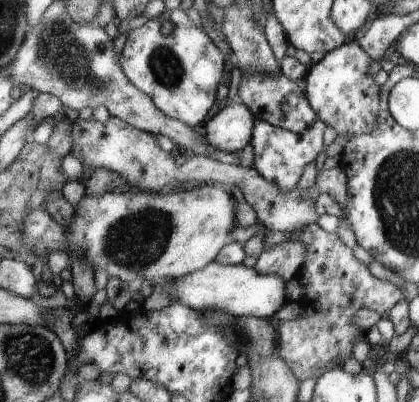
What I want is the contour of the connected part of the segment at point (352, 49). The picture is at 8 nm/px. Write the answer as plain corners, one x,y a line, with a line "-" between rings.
354,38
347,40
339,49
325,54
315,65
310,65
302,81
305,98
318,118
331,126
339,136
359,136
373,132
378,122
379,84
369,72
369,56

